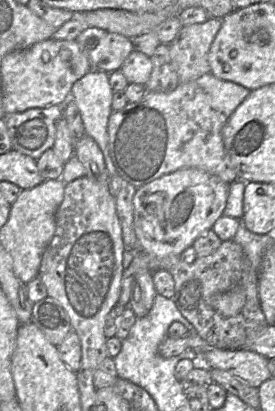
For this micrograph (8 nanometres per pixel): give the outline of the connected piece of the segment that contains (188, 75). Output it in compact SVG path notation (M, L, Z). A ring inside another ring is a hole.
M210 18L204 23L182 26L168 44L171 61L179 83L186 83L210 73L208 53L222 19Z

